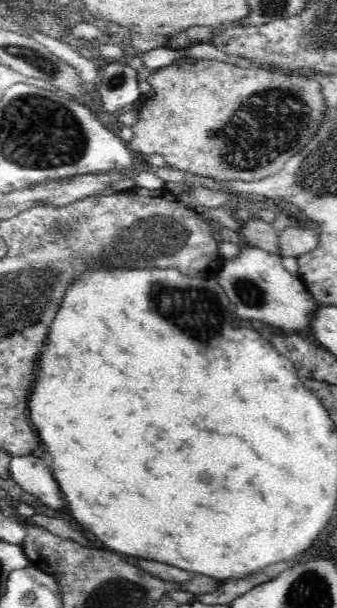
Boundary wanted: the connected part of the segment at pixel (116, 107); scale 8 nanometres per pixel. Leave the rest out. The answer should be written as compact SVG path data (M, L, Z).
M113 62L103 68L96 92L102 100L102 108L110 115L117 115L126 104L142 101L137 71L125 62Z

